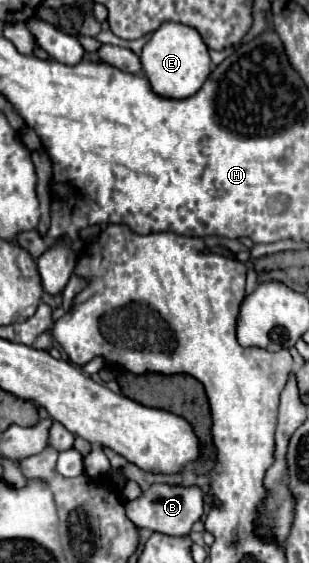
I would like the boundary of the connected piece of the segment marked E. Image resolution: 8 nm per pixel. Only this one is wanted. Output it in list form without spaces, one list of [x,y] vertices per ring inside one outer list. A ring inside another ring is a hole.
[[[163,23],[151,35],[141,51],[141,65],[151,89],[167,99],[187,99],[195,95],[211,73],[211,59],[201,35],[195,29],[179,23]]]

